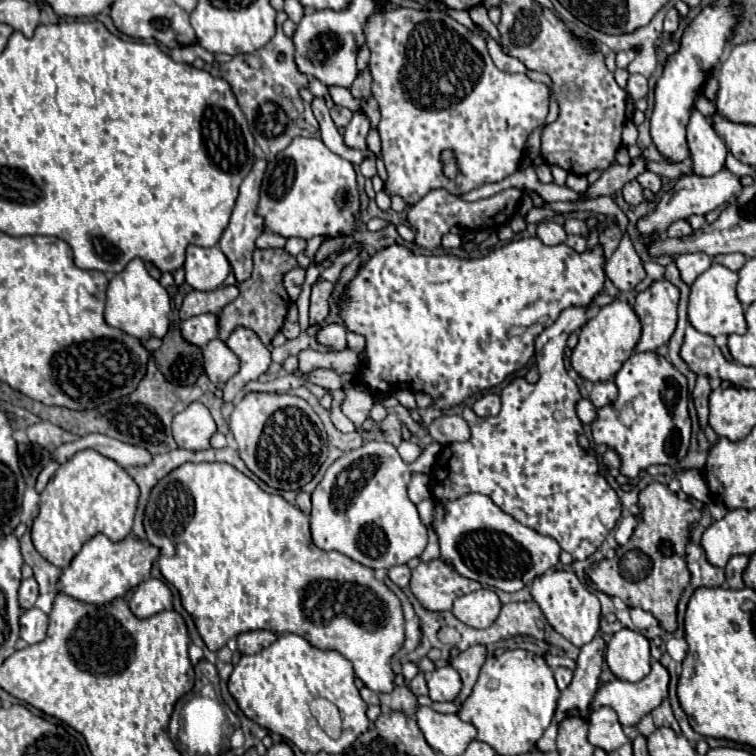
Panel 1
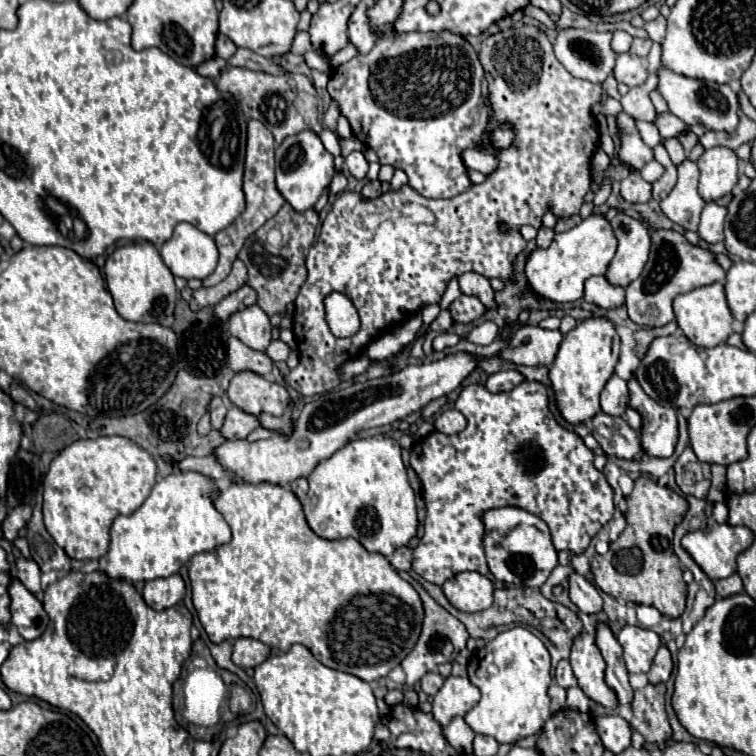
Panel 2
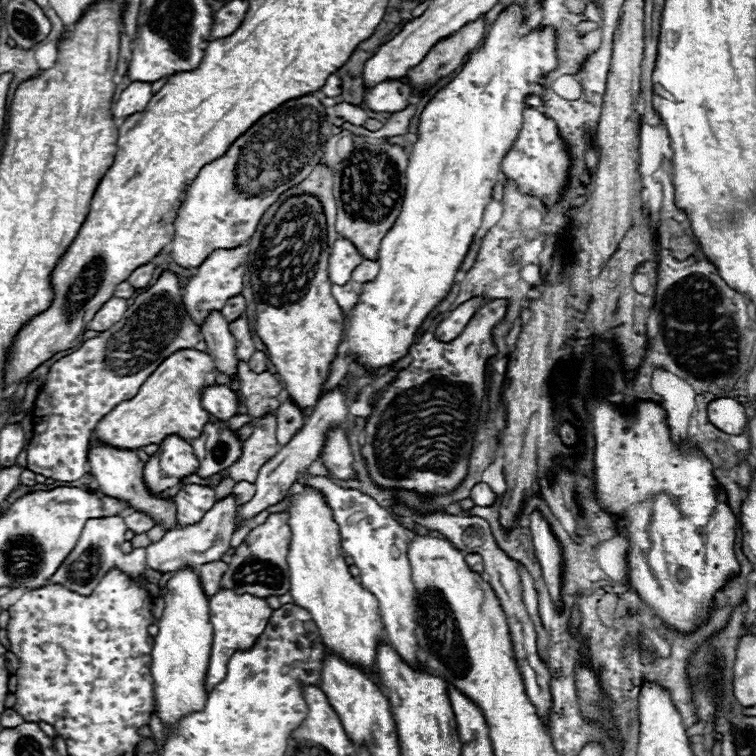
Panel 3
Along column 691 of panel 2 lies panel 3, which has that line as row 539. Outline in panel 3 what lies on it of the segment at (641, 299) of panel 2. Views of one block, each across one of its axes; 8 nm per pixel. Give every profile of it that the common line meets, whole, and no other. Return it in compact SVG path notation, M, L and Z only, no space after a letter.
M274 512L266 518L264 524L258 524L250 530L250 534L244 538L244 542L236 548L232 562L228 564L228 572L224 574L222 582L224 588L230 588L238 594L252 594L258 598L266 596L282 596L290 590L290 578L288 578L288 546L290 546L290 526L288 526L288 512Z

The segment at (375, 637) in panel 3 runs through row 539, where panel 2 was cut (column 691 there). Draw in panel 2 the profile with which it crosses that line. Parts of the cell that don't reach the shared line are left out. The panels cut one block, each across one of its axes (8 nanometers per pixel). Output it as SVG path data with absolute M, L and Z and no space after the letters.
M714 282L714 284L702 286L688 294L678 296L674 300L674 314L676 314L676 322L682 328L682 332L686 334L686 338L702 348L714 348L718 344L724 344L728 340L728 336L734 332L732 330L734 316L728 308L728 302L724 296L724 284L720 284L720 282Z

